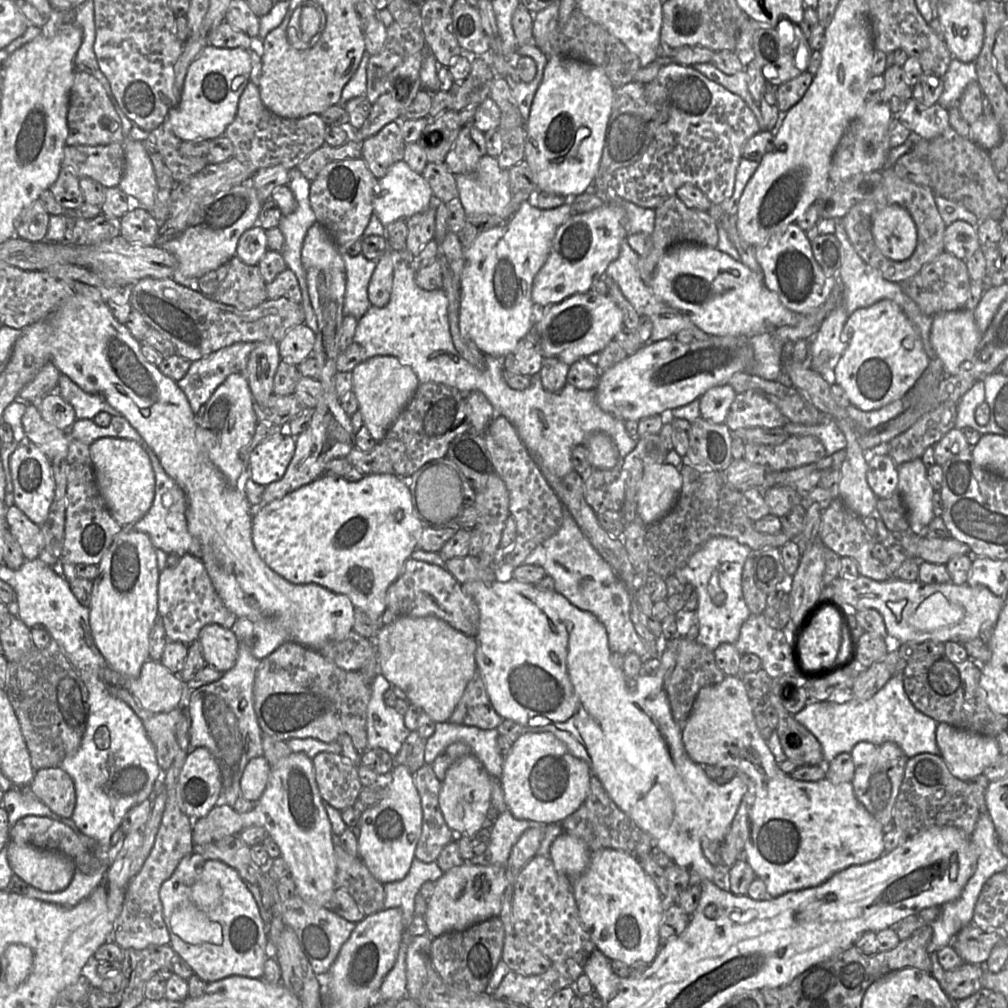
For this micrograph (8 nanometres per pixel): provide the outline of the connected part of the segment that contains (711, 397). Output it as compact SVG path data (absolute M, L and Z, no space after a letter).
M728 384L708 389L699 398L700 417L714 424L724 423L736 394Z

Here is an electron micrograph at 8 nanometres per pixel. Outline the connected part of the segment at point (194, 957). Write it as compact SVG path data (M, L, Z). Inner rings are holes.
M192 852L179 862L173 874L162 883L159 898L171 947L201 979L210 983L229 976L263 977L264 963L270 956L268 935L264 931L264 921L258 905L237 870L224 862L205 859L201 854ZM190 902L210 920L221 925L221 944L191 944L172 930L170 918L173 912L182 904Z

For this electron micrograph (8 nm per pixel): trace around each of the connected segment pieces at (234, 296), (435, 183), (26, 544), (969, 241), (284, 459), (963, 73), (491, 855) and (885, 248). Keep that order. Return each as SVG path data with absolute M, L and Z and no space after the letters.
M234 256L227 266L227 274L212 296L215 301L239 310L247 310L268 299L267 283L263 280L257 265L247 265Z
M428 162L421 176L429 184L434 200L447 204L458 199L455 177L445 163Z
M15 505L6 510L6 528L18 542L25 560L38 558L43 547L41 530Z
M956 220L946 227L944 249L961 260L971 257L981 247L976 227L963 220Z
M282 429L280 434L274 435L250 452L248 458L248 477L259 485L266 486L277 481L284 475L295 452L295 437L289 435L287 430Z
M953 58L942 79L944 89L937 103L949 110L957 106L966 86L977 81L976 63L965 63Z
M506 809L499 813L494 820L490 828L490 841L485 851L465 862L474 865L499 865L506 867L513 845L527 828L537 824L539 823L516 819Z
M898 204L873 215L872 235L877 248L893 261L908 259L917 244L917 228L911 214Z

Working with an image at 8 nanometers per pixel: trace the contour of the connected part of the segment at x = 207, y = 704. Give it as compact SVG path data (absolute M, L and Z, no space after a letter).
M239 642L235 665L222 677L187 693L182 708L190 720L189 751L207 748L215 758L221 773L221 791L216 805L233 807L242 796L240 780L248 762L263 756L262 731L254 709L253 686L261 660Z

